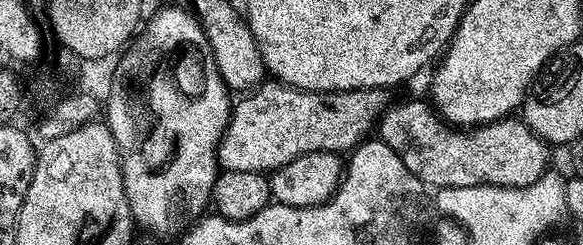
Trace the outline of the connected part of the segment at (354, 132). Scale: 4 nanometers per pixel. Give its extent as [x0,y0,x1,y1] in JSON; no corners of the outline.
[218,81,384,173]

